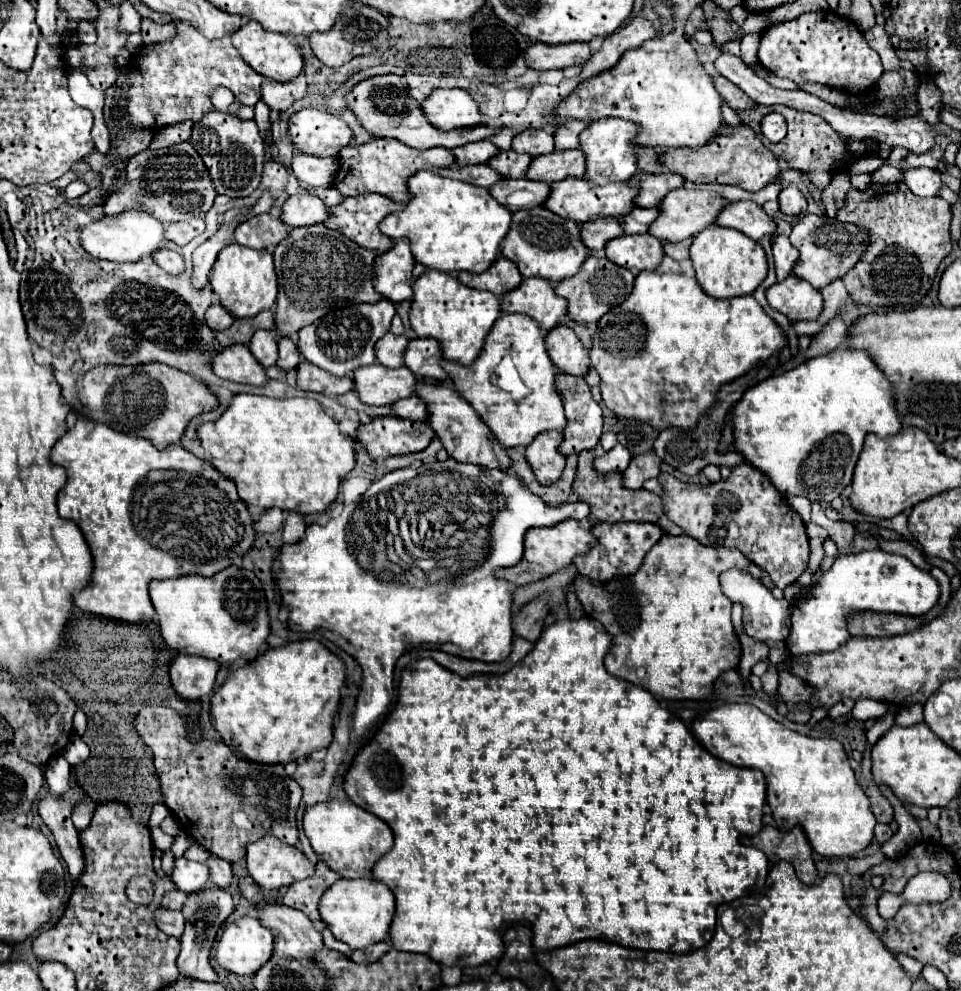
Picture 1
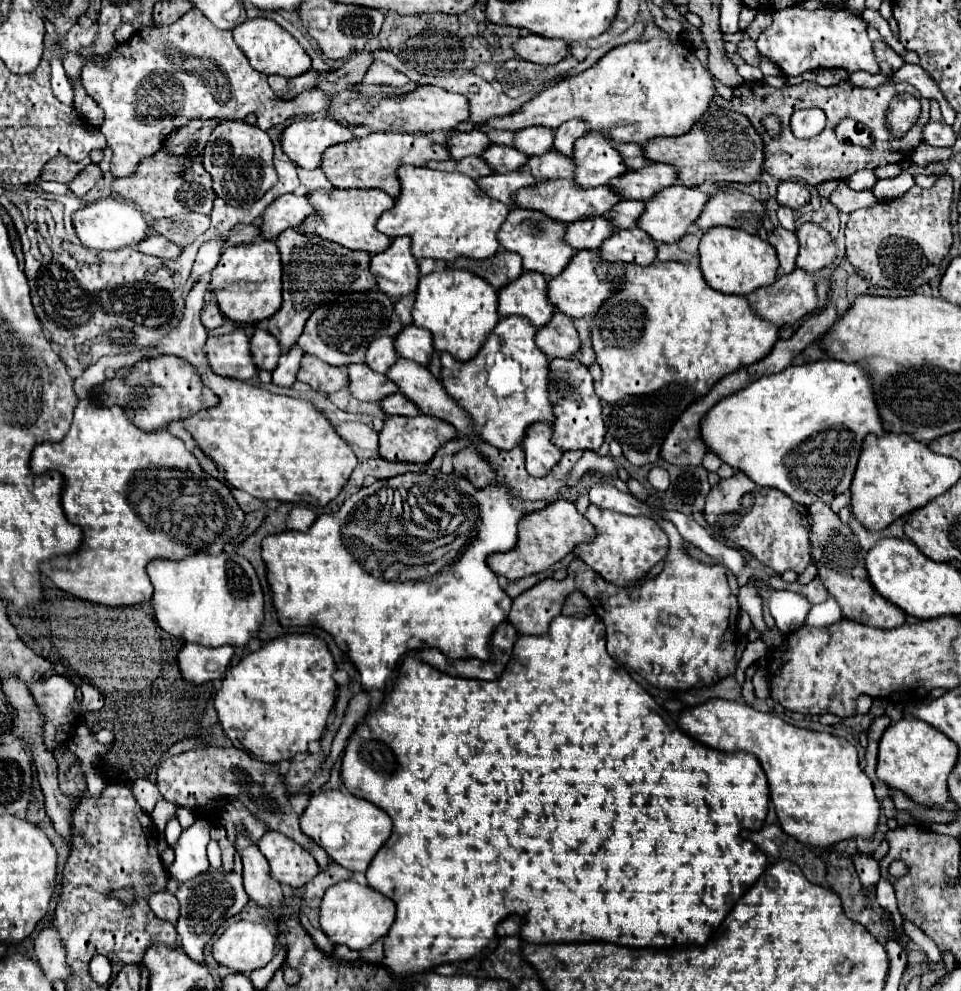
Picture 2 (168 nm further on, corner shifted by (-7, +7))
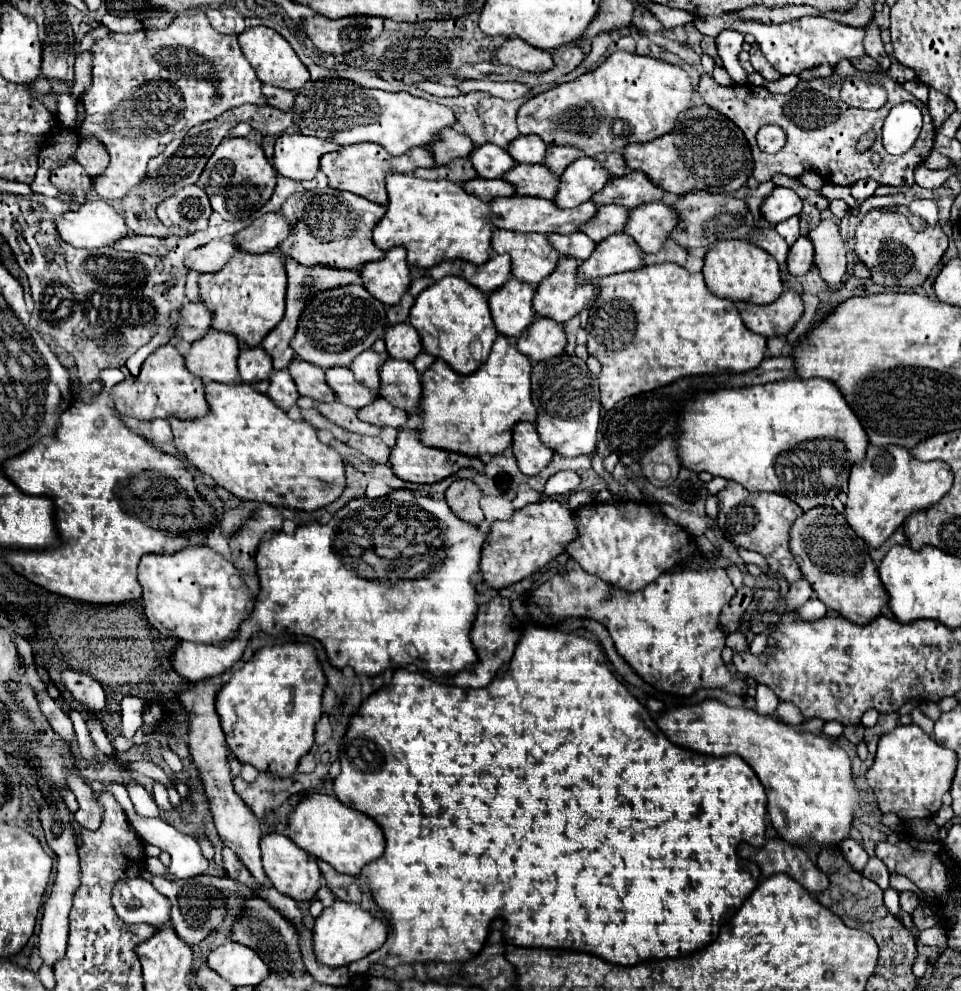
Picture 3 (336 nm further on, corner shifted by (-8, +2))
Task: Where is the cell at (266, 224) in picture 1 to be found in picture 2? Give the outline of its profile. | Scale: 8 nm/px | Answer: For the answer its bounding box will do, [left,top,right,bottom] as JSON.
[225,225,261,247]

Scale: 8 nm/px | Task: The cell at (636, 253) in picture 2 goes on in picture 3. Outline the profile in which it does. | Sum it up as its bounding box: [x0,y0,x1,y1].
[578,234,644,280]

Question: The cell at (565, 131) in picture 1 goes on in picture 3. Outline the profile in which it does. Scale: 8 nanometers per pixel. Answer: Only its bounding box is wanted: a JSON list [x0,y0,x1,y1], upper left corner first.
[544,146,582,174]

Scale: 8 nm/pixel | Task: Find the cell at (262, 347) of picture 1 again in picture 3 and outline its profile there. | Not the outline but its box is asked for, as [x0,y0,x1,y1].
[238,346,274,382]

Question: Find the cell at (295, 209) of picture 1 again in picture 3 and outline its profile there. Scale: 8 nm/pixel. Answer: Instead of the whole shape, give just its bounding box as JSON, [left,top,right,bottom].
[234,212,292,252]

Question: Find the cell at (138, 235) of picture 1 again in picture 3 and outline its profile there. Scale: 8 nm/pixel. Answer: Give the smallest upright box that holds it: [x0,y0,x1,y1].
[54,200,128,248]

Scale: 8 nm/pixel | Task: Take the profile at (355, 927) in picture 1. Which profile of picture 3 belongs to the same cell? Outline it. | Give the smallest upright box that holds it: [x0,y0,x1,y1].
[314,900,388,966]

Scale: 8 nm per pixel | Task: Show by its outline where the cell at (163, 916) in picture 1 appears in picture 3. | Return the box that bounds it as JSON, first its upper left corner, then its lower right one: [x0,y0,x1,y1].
[112,878,172,928]

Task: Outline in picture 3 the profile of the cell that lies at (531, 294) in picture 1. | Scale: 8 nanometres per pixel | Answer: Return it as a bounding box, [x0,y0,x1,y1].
[490,278,536,338]

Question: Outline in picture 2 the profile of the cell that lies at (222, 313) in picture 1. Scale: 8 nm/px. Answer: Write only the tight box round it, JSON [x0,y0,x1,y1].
[201,301,225,329]

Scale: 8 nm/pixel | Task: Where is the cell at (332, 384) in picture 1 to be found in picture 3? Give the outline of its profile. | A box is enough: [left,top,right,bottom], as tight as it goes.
[288,358,336,402]

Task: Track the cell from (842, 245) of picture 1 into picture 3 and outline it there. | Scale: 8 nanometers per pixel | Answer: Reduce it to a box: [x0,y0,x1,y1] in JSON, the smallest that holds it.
[786,236,814,276]

